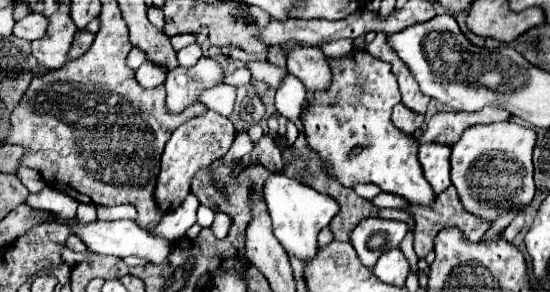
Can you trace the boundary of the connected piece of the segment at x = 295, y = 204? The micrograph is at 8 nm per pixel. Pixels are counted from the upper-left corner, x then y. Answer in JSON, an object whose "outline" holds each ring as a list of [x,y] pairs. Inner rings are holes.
{"outline":[[[281,172],[273,174],[265,182],[263,194],[265,194],[267,210],[269,210],[271,220],[273,220],[273,234],[277,236],[281,246],[301,262],[309,262],[311,258],[315,258],[315,254],[319,252],[317,234],[339,212],[337,202],[331,196],[325,196],[325,194],[313,190],[311,186],[305,186],[297,180],[291,180]]]}

